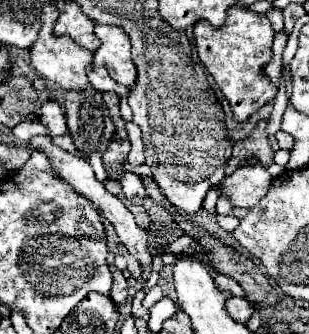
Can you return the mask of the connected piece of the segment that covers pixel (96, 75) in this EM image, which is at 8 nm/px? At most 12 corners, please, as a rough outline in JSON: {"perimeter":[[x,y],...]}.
{"perimeter":[[101,66],[89,72],[93,88],[113,90],[119,98],[131,94],[131,88],[119,86]]}

